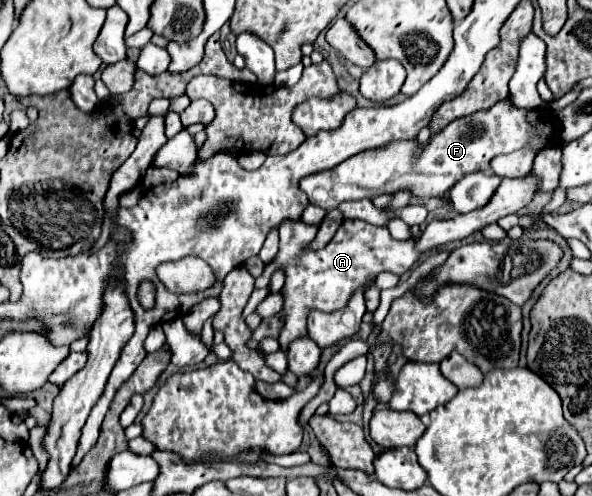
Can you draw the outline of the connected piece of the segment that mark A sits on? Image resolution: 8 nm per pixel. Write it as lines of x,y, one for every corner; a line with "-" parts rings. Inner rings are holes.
529,176
503,178
497,192
483,208
467,212
467,214
459,214
449,220
433,220
421,232
421,236
415,236
411,240
395,240
383,226
371,226
363,220
345,218
339,230
335,232
333,240
323,250
309,248
309,244
313,242
317,234
315,226
309,226
301,220
283,220
283,224
279,226
279,252
269,264
265,264
263,274
255,280
255,282
269,282
273,272
277,270
285,272
285,284
281,288
281,294
283,294
281,312
285,318
283,318
283,326
277,338
281,350
287,352
293,340
307,336
307,316
311,310
335,312
335,310
345,308
357,290
371,288
377,274
381,272
391,272
399,276
405,274
411,266
417,264
421,254
425,254
427,250
439,248
453,240
463,240
507,214
519,212
533,198
535,192
537,192
537,182

